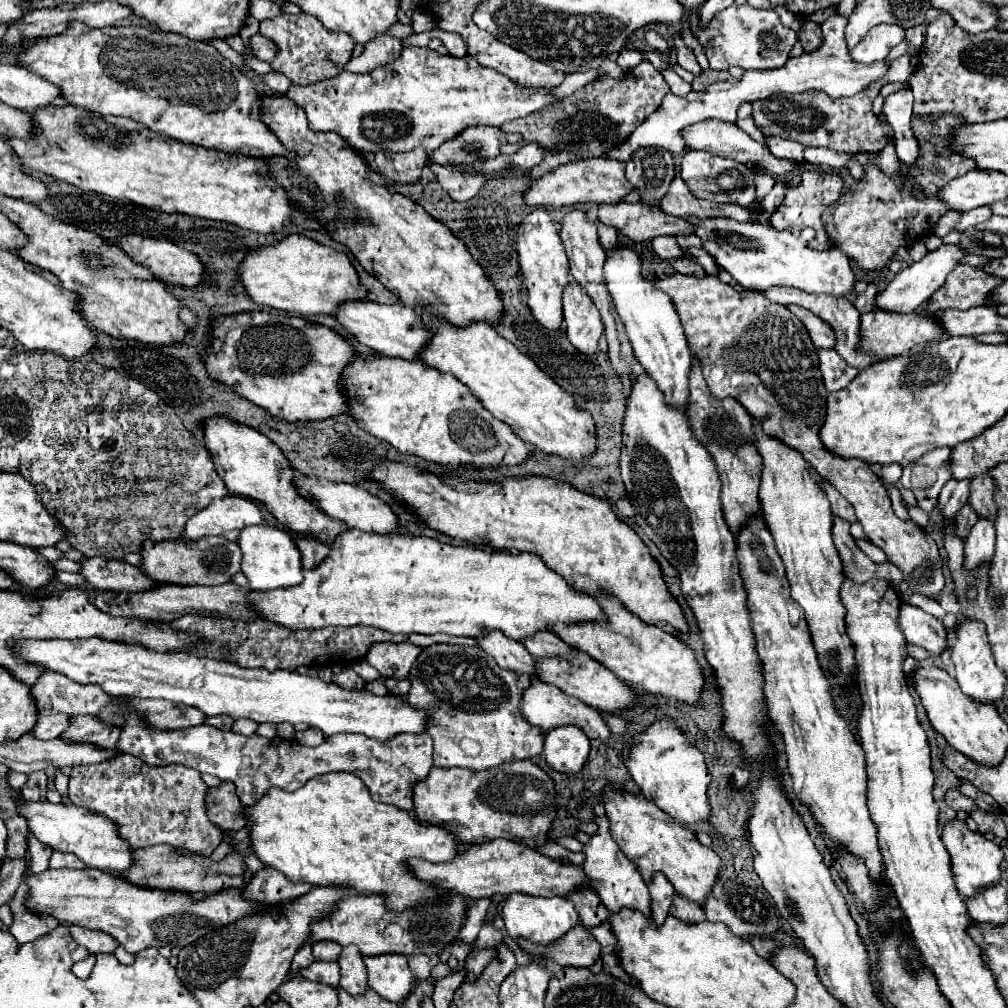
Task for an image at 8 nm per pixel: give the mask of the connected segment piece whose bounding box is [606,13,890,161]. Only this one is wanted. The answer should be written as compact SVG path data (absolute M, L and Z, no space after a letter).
M834 13L832 17L828 17L822 23L822 35L824 35L824 43L812 51L812 53L802 53L796 59L788 59L784 67L780 69L772 69L772 71L744 71L744 75L740 79L730 79L730 81L720 81L710 85L706 91L690 91L686 97L676 97L672 93L668 93L660 105L658 111L652 113L652 117L648 117L648 121L644 121L644 125L640 125L632 137L628 137L628 141L624 141L624 145L618 147L610 147L606 151L608 157L618 157L620 161L626 161L638 147L664 147L670 153L682 153L684 151L684 141L680 137L680 131L686 129L692 123L704 121L704 119L720 119L720 121L728 121L728 123L736 123L736 109L742 101L756 101L756 99L766 99L772 93L800 93L800 91L808 91L808 89L818 89L828 93L830 97L852 97L860 91L864 91L868 85L872 85L874 81L882 79L888 69L890 63L884 61L876 61L876 63L856 63L850 53L848 53L845 41L845 28L848 19L841 16L840 13Z

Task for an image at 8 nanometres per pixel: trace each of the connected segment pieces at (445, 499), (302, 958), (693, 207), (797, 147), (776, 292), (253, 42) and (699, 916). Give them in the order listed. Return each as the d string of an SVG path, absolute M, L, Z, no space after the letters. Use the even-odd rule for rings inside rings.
M408 463L382 465L372 475L438 533L494 549L536 553L552 571L564 575L576 591L598 599L612 595L644 623L672 625L676 601L670 597L660 563L604 499L586 495L568 483L534 475L506 477L500 483L476 483L438 479Z
M304 943L304 945L296 951L290 969L292 969L292 971L300 971L300 969L308 967L312 961L314 961L314 957L312 957L312 945L310 945L310 943Z
M674 177L668 193L662 197L660 207L664 213L676 217L698 217L698 219L716 219L716 217L730 217L740 223L750 223L752 213L748 209L740 209L740 205L716 205L714 201L696 201L688 187L680 179Z
M768 137L768 149L774 157L792 161L792 163L802 163L804 161L804 145L784 139L784 137Z
M768 289L768 293L764 293L766 297L770 297L770 301L774 303L782 303L782 305L800 305L812 313L816 313L820 319L824 319L828 325L832 325L832 329L836 331L838 335L838 343L836 343L836 351L838 355L854 369L866 369L868 365L874 365L876 361L880 361L880 357L876 357L874 353L870 351L864 351L860 347L860 341L862 341L862 331L860 331L860 313L858 309L852 305L850 299L844 299L844 301L836 301L832 297L812 297L808 293L800 293L798 289Z
M260 33L250 39L250 47L256 53L256 57L262 61L272 61L276 57L276 43Z
M674 895L674 903L672 903L672 909L670 909L670 915L680 919L680 921L684 921L684 923L692 923L692 925L706 921L706 915L698 905L690 905L690 901L684 901L682 897L676 897L676 895Z

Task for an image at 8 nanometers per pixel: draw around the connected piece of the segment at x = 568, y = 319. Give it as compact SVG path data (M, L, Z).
M574 283L566 285L562 293L562 303L568 339L580 353L594 355L598 351L598 339L604 333L602 317L596 305L590 301L584 287Z

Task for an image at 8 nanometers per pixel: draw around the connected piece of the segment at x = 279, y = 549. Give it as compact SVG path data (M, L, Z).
M254 525L240 533L242 549L242 573L248 577L248 587L254 591L274 591L288 589L302 583L302 561L300 551L292 535L282 527Z

